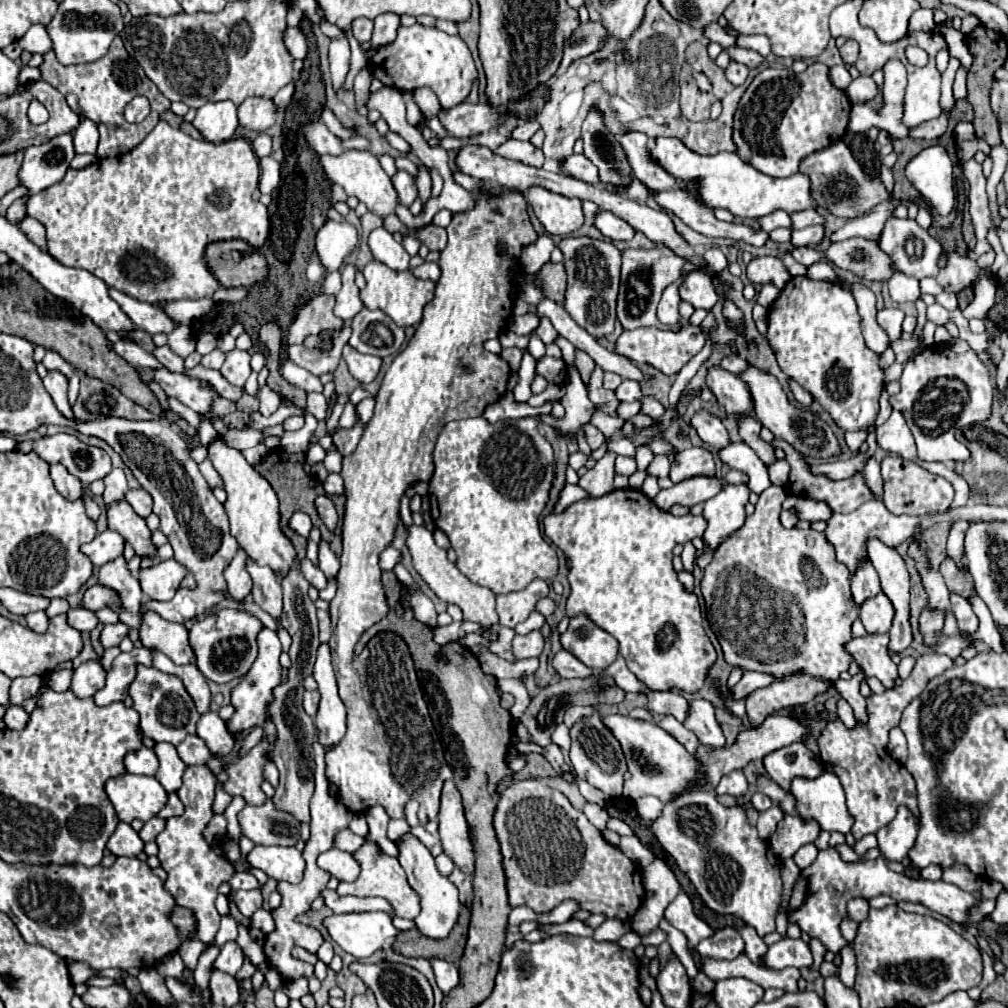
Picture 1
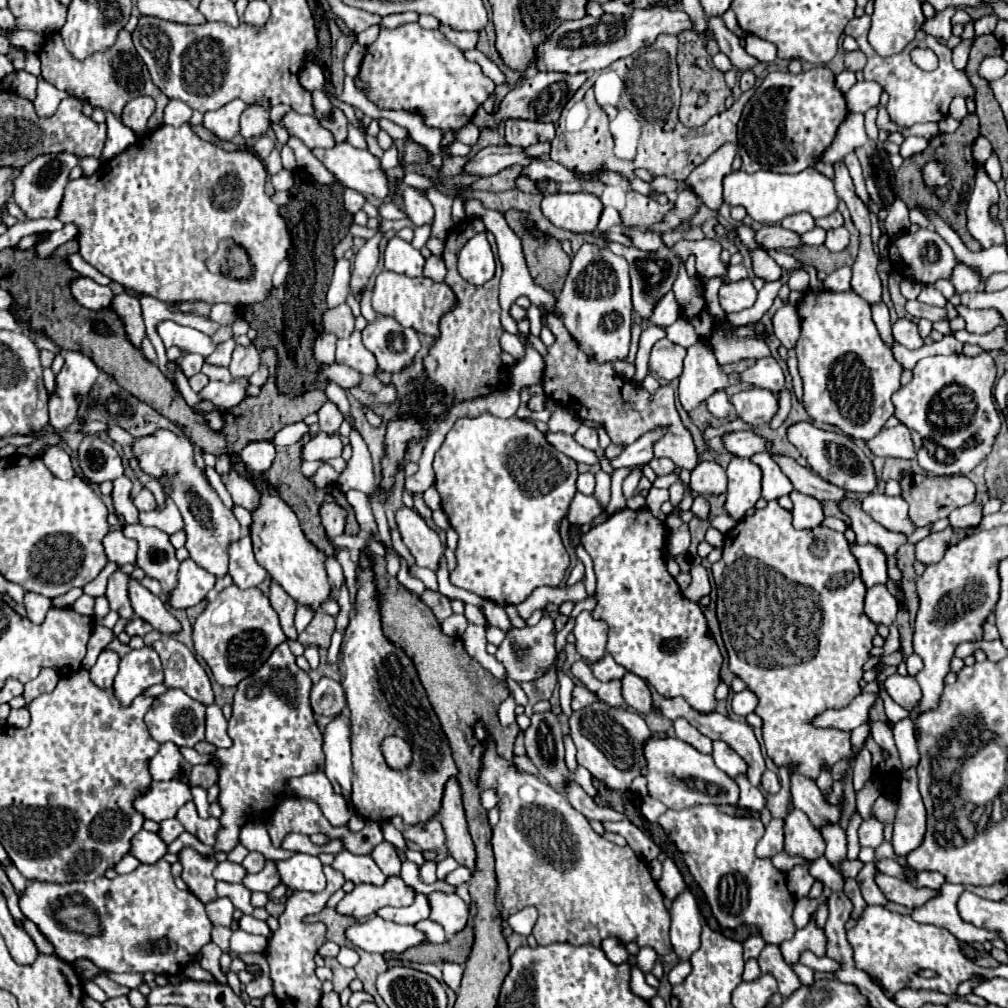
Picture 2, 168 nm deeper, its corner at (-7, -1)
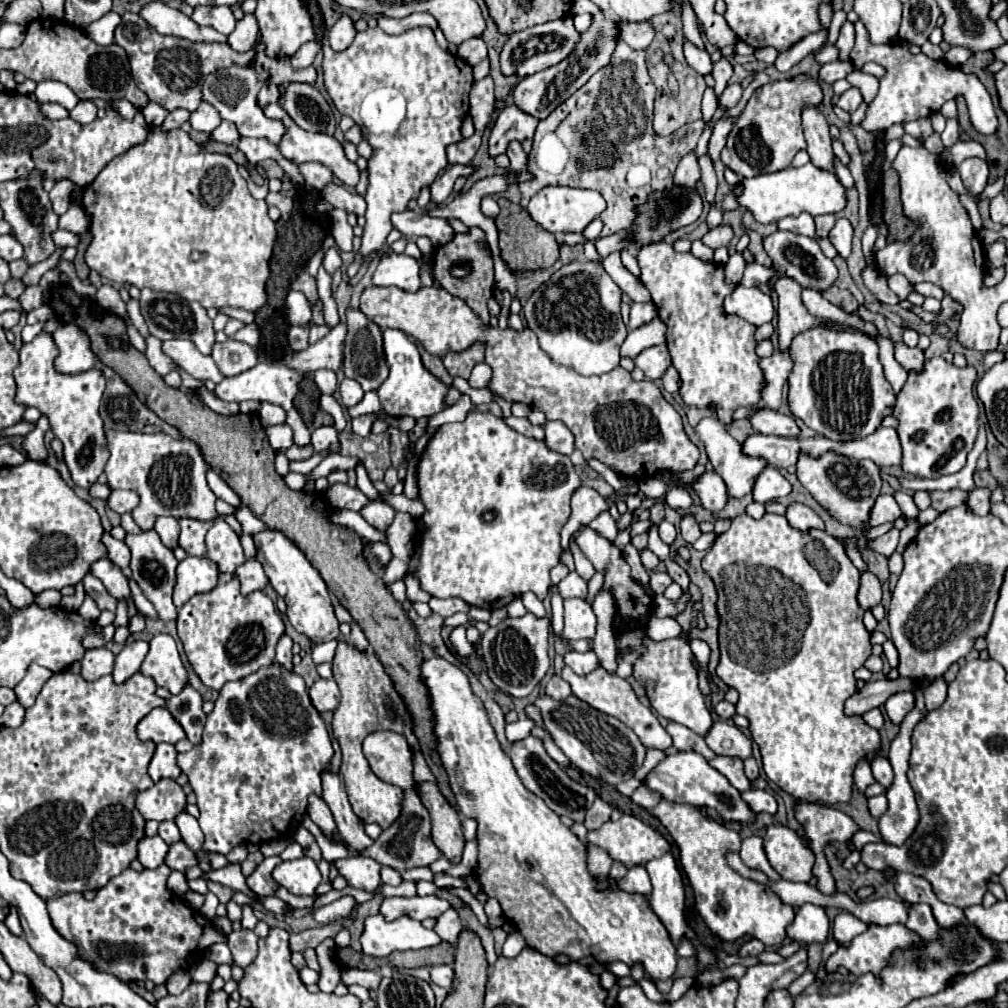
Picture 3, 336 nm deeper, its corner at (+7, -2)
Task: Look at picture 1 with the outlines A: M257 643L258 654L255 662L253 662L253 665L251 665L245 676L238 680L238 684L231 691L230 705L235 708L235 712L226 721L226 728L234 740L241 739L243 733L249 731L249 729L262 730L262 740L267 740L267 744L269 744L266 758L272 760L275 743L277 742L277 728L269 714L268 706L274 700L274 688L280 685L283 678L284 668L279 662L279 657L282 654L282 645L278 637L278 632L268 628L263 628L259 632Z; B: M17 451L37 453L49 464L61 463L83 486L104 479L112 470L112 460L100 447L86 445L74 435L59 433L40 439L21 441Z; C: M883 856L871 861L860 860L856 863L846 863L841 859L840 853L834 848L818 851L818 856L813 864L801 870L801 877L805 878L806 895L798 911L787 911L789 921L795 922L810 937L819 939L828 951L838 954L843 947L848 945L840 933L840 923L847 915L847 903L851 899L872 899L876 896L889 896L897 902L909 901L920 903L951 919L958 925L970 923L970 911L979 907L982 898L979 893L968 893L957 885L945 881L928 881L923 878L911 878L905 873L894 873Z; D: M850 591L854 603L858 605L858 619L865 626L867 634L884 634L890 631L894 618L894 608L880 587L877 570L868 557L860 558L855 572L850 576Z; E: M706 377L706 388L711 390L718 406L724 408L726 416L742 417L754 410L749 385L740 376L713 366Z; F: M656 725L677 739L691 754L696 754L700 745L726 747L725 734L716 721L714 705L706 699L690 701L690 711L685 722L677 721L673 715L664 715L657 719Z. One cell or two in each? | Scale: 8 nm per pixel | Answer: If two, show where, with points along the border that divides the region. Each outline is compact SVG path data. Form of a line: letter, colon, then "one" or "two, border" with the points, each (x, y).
A: one
B: one
C: one
D: two, border (881, 592), (879, 591), (869, 596), (858, 606)
E: one
F: two, border (682, 724), (694, 734), (700, 744)

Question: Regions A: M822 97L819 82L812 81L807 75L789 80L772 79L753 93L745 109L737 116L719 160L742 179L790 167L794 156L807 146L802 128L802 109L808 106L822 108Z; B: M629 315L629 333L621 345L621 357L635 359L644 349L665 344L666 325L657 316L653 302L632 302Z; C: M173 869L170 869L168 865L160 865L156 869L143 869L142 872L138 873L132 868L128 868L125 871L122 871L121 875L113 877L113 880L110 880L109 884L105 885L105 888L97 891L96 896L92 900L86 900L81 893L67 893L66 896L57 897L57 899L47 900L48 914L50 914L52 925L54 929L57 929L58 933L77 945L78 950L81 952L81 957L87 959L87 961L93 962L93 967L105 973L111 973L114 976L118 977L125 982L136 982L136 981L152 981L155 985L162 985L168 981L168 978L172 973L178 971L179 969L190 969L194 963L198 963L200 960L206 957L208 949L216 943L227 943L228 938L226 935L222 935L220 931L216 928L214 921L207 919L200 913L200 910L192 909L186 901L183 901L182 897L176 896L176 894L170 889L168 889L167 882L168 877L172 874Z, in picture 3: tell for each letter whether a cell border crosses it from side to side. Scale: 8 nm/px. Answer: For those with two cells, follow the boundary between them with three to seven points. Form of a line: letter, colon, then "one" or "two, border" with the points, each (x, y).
A: one
B: two, border (656, 316), (648, 322), (629, 330)
C: one

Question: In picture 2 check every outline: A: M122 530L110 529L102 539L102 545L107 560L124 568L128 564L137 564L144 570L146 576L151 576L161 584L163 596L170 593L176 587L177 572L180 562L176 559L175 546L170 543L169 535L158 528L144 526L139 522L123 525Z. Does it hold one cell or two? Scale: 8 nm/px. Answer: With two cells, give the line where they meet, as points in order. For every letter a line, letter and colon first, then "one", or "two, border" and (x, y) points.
A: two, border (122, 530), (125, 535), (132, 538), (136, 543), (135, 562)

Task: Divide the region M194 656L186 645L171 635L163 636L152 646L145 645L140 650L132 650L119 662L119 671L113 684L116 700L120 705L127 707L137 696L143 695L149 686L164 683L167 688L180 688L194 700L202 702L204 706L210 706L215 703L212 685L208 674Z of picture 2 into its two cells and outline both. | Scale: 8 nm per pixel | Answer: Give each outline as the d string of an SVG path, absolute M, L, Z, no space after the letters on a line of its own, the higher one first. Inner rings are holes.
M165 635L151 647L160 658L167 688L180 688L206 707L215 703L208 674L186 645Z
M152 647L132 650L119 662L119 671L114 680L113 693L122 706L129 706L135 698L153 684L163 684L164 673L160 658Z

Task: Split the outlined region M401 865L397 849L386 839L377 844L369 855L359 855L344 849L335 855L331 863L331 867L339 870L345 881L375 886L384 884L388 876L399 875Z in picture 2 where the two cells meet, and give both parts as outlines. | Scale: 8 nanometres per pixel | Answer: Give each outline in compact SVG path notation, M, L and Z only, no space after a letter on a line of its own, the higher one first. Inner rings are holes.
M383 839L383 842L380 842L372 849L372 852L369 852L369 855L372 857L372 860L378 864L380 871L388 876L394 876L400 874L400 869L402 865L402 860L397 852L397 849L387 842L386 839Z
M346 849L335 855L331 867L339 870L345 881L353 884L370 883L380 886L387 877L370 855L359 855Z

